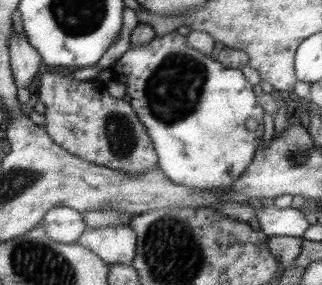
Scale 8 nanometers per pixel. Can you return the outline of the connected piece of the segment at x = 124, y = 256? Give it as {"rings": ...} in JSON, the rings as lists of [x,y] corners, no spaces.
{"rings":[[[127,225],[88,226],[78,244],[95,252],[109,265],[131,265],[140,246],[136,232]]]}

